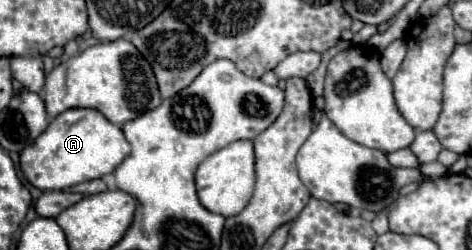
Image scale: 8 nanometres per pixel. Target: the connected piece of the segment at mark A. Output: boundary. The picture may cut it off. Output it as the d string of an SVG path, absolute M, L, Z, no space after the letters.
M65 110L53 118L47 130L19 154L19 166L29 184L39 190L67 190L75 184L111 174L131 152L119 126L111 124L101 112Z

